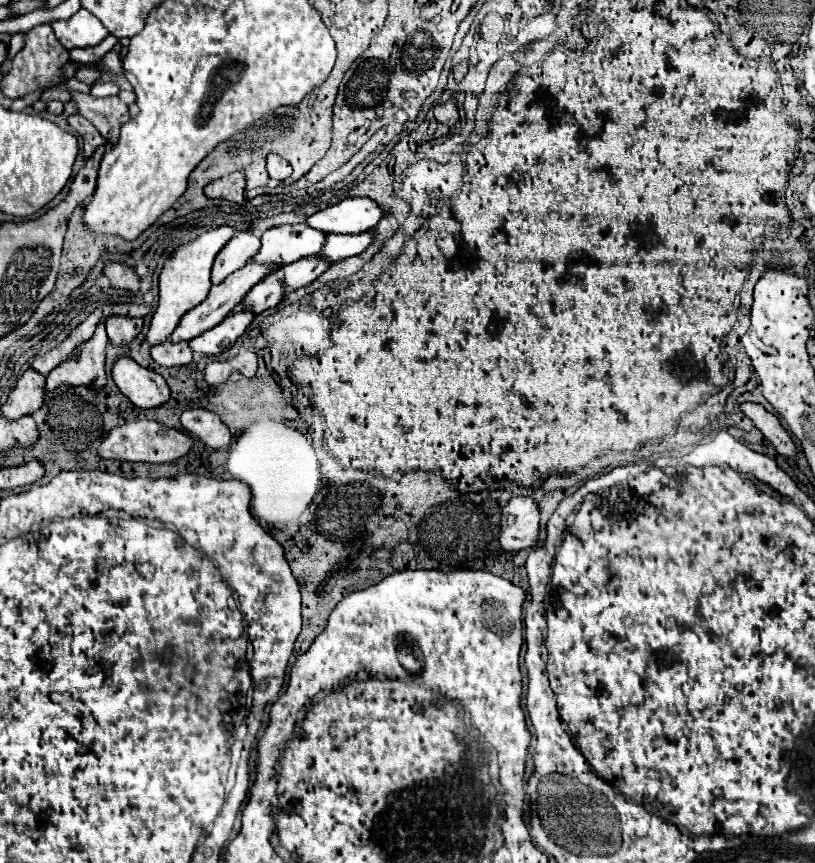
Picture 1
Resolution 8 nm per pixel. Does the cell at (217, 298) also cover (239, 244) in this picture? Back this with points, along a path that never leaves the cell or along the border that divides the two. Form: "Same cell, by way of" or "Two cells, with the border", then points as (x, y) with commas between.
Two cells, with the border (213, 284), (223, 283), (228, 275), (251, 262)

